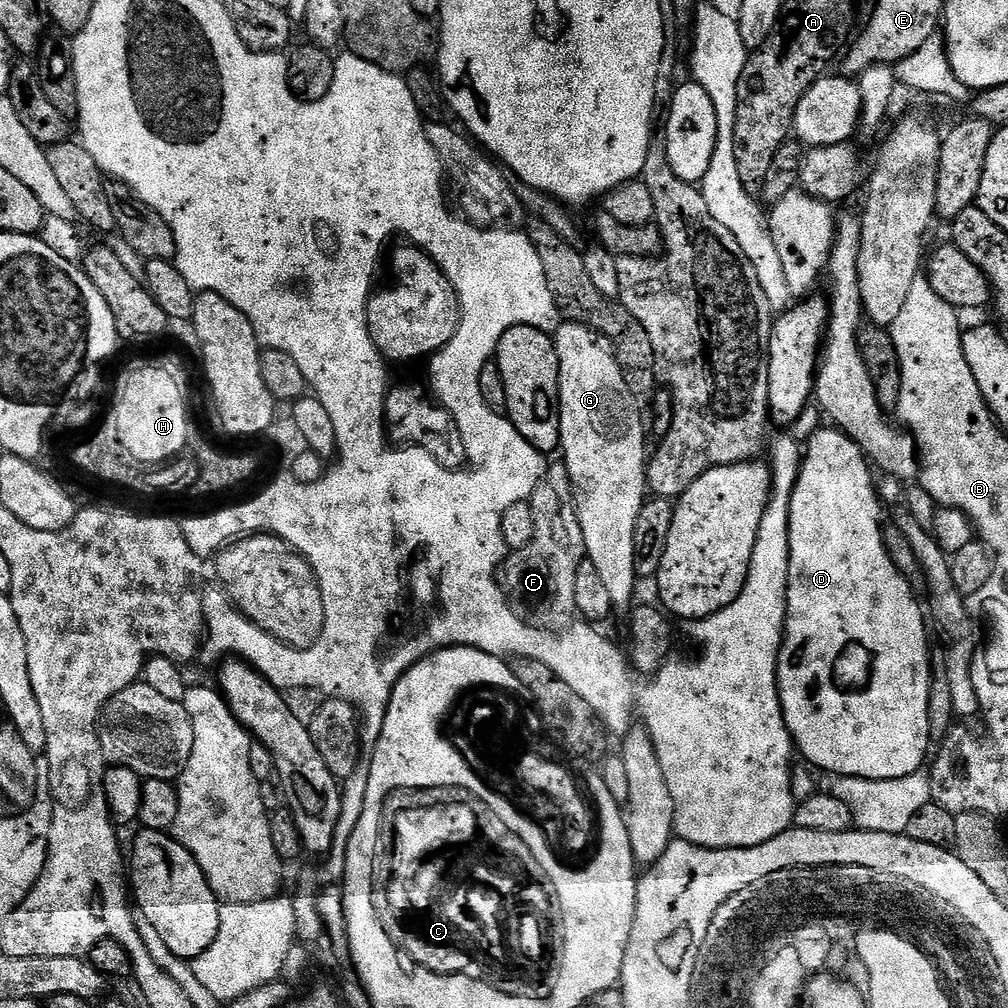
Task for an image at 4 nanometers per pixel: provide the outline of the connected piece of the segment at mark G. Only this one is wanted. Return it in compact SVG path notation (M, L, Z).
M571 322L561 323L554 333L556 341L556 353L560 363L560 446L559 451L564 452L562 462L570 474L572 483L572 493L576 499L576 509L578 510L578 522L582 526L582 538L584 539L584 550L586 558L594 562L594 570L598 570L598 575L610 593L610 602L617 613L631 613L634 607L632 599L636 596L636 555L634 554L634 530L638 522L638 514L646 507L644 492L646 493L646 452L644 456L644 432L646 436L646 420L640 417L641 405L635 396L630 394L630 386L626 386L626 378L622 378L622 366L618 366L616 352L612 349L612 343L603 334L588 328L585 324L573 324Z

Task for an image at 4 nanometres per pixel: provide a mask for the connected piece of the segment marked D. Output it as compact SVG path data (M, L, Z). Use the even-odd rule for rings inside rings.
M835 426L827 427L828 428L818 429L817 432L809 438L808 444L806 440L806 447L802 452L802 463L800 465L800 473L798 474L798 482L794 486L792 497L790 498L790 526L788 527L788 545L790 546L790 558L788 559L788 613L784 619L784 644L780 647L780 657L776 663L776 689L780 692L780 709L784 715L788 733L792 735L795 751L799 753L799 755L801 752L801 754L809 760L807 763L821 773L827 774L833 772L839 776L857 776L863 780L889 780L890 778L915 776L917 772L925 767L924 759L927 758L928 748L930 748L927 720L927 699L930 698L931 686L931 670L930 662L928 661L929 649L927 646L927 636L930 628L926 623L926 612L922 607L921 601L920 604L916 601L919 600L917 593L912 591L907 578L900 573L897 561L892 561L892 556L888 553L887 546L884 545L884 532L880 529L880 508L882 508L882 501L872 481L872 468L870 467L868 457L864 455L864 451L857 446L845 432L841 432L840 429Z

